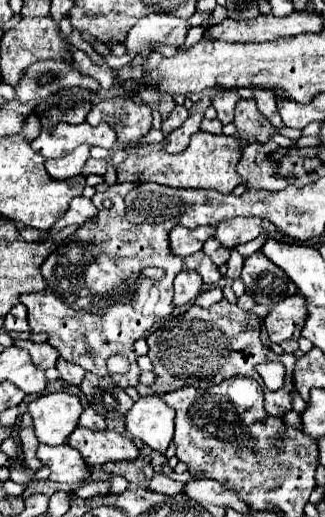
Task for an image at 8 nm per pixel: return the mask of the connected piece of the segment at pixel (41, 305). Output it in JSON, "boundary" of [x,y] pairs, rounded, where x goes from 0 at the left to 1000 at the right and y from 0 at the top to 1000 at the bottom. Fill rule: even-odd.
{"boundary":[[[357,354],[320,373],[295,373],[283,381],[283,393],[308,400],[295,420],[283,420],[283,427],[271,424],[240,443],[234,466],[185,470],[178,482],[129,509],[123,524],[142,544],[142,559],[62,574],[62,586],[86,598],[86,629],[98,644],[148,644],[191,694],[320,729],[332,725],[332,691],[382,687],[400,698],[400,718],[394,725],[357,725],[357,745],[375,752],[400,745],[418,749],[431,741],[412,663],[443,652],[480,621],[529,605],[535,536],[554,524],[603,524],[628,547],[671,547],[683,540],[671,516],[628,489],[603,489],[572,501],[517,489],[517,443],[529,443],[542,427],[418,439],[382,424],[382,381],[406,362],[406,354]],[[320,385],[345,389],[345,404],[314,404]],[[455,513],[505,520],[505,540],[437,547],[425,528]]]}

